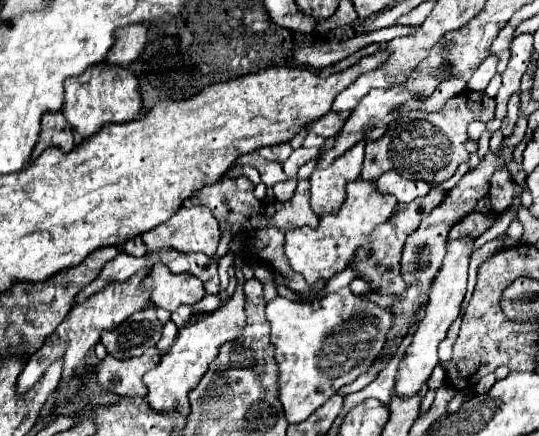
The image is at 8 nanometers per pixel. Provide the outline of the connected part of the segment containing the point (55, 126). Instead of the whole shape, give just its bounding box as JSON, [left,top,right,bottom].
[31,111,75,161]

